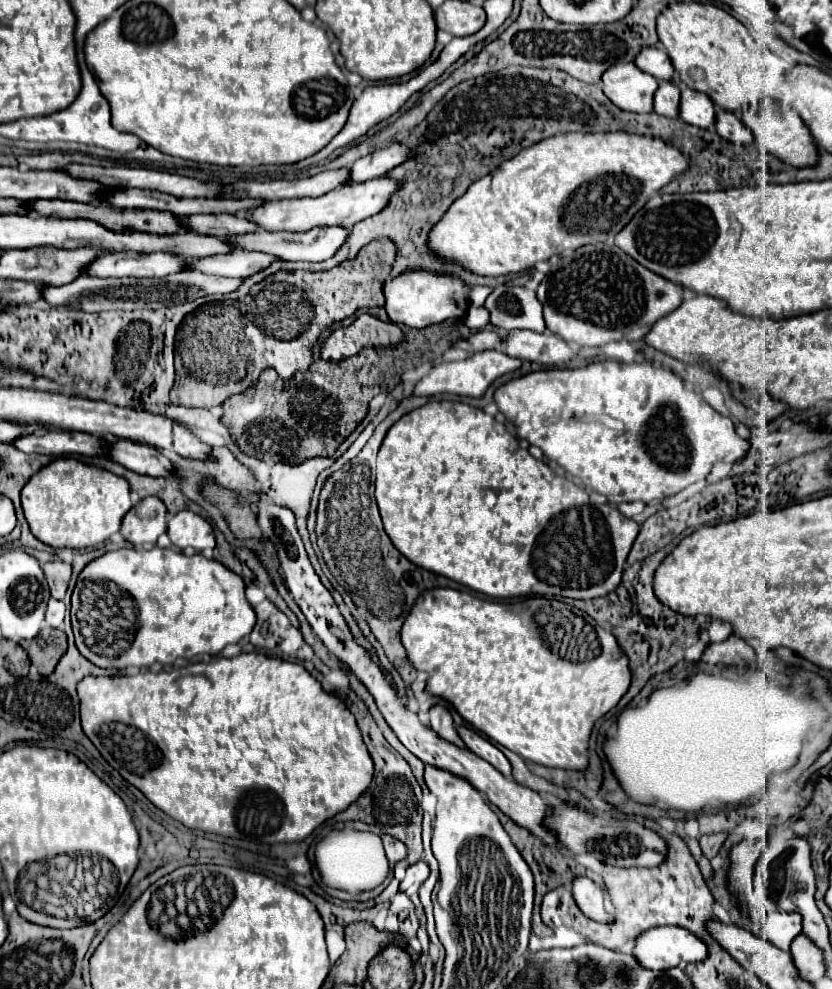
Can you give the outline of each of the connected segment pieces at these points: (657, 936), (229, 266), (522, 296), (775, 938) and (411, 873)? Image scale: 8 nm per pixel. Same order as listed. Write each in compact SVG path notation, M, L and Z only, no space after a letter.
M659 926L659 928L651 928L649 932L643 932L641 936L637 936L633 956L635 956L635 960L639 960L639 964L645 970L669 970L679 964L703 960L707 956L707 946L685 928Z
M235 250L231 254L217 254L209 258L201 258L197 262L189 262L189 270L199 270L203 274L219 274L231 278L249 278L277 262L277 256L265 256L265 252L241 252Z
M497 286L485 300L483 308L489 312L489 324L505 332L511 330L533 330L543 332L545 322L541 304L535 292L517 286Z
M767 912L759 928L759 936L785 952L797 934L801 934L801 916L795 912Z
M419 860L417 864L407 868L407 880L411 884L419 886L419 884L423 884L427 880L427 876L429 876L429 866L425 866L425 860Z

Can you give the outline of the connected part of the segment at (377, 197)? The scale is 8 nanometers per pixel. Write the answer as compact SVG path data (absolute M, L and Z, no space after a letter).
M379 176L373 180L365 180L361 184L347 184L341 188L335 188L333 192L317 198L295 198L295 200L275 200L267 202L253 210L249 220L259 224L263 230L293 230L293 232L305 232L313 226L343 226L351 228L353 224L375 216L389 204L393 192L401 190L401 182L393 180L389 176Z

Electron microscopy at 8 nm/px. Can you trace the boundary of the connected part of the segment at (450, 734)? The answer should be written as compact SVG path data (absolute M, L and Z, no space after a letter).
M441 704L433 706L433 708L429 710L429 718L431 718L431 728L433 728L441 738L445 738L447 742L451 742L451 744L455 744L455 746L465 748L463 740L457 736L455 728L453 728L453 718L451 718L451 714L449 714L449 710L447 710L445 706L441 706Z

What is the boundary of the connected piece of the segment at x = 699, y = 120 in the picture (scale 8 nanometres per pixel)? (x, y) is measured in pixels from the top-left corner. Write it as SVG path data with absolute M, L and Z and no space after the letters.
M681 86L681 104L679 104L681 120L693 124L697 128L711 128L715 120L715 104L709 96L701 92L693 92L691 88Z

